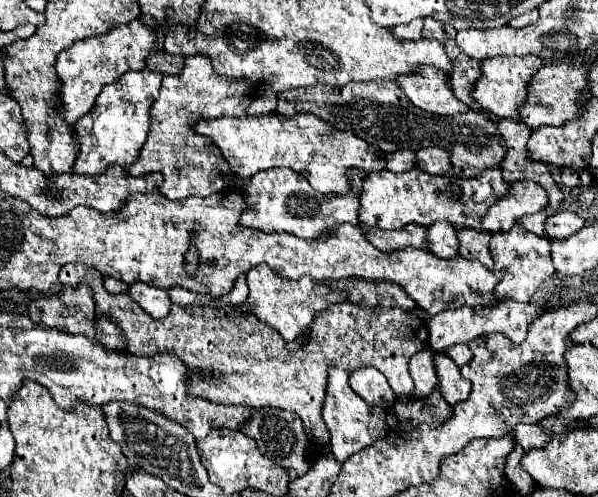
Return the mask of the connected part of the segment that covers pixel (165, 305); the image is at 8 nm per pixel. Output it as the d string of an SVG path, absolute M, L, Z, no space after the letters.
M138 282L130 286L130 298L136 304L140 304L140 308L156 320L164 318L170 312L170 306L172 306L166 290L152 288L148 284L138 284Z

